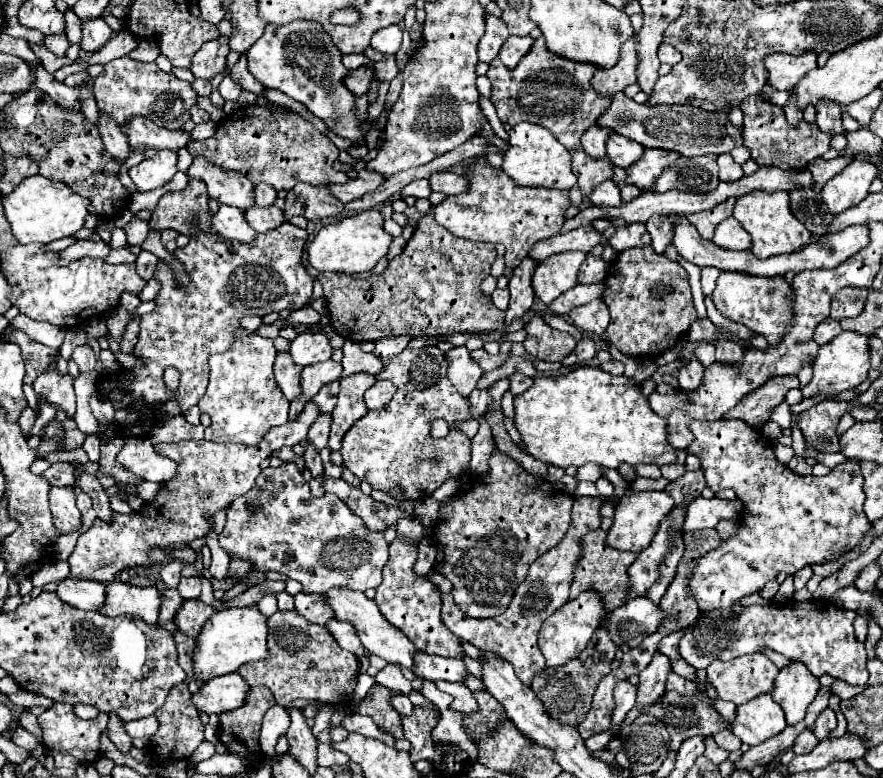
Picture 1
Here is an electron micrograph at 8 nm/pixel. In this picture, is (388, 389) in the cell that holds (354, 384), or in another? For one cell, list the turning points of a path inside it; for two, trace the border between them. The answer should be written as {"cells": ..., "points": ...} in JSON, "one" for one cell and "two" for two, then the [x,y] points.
{"cells":"two","points":[[368,411],[367,406],[363,401],[363,395],[376,382]]}

